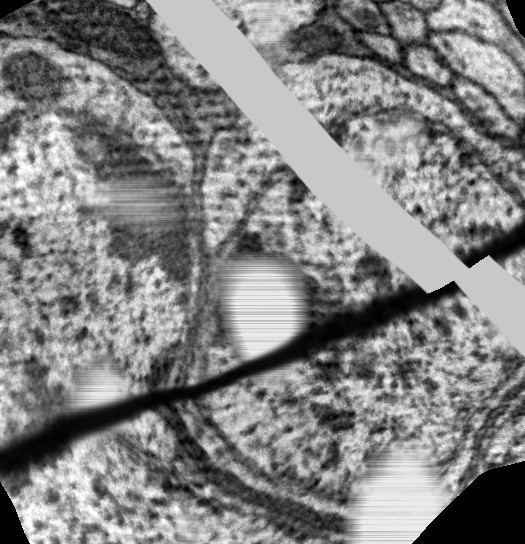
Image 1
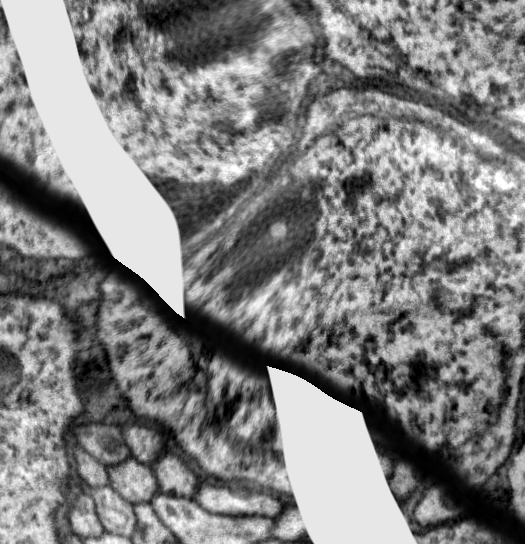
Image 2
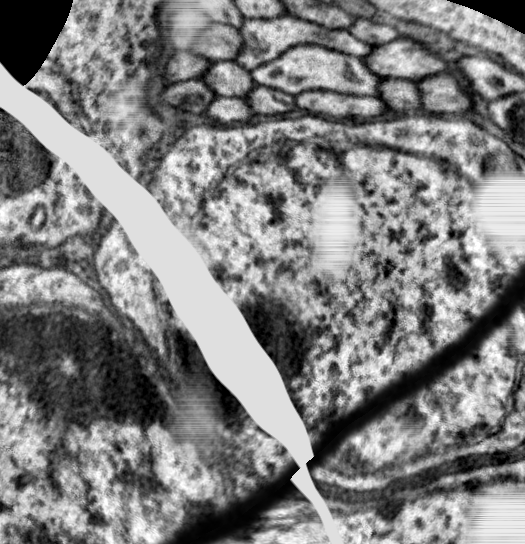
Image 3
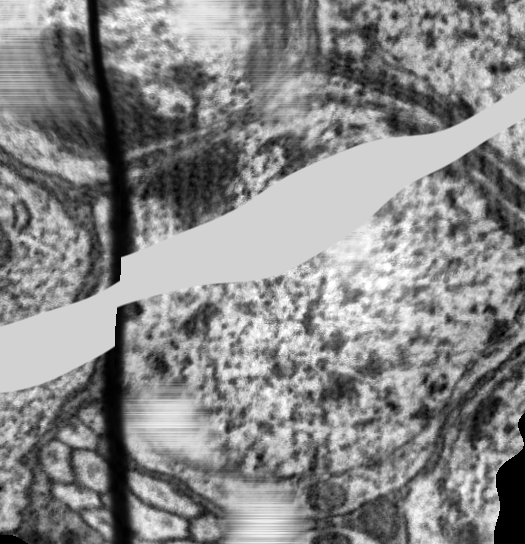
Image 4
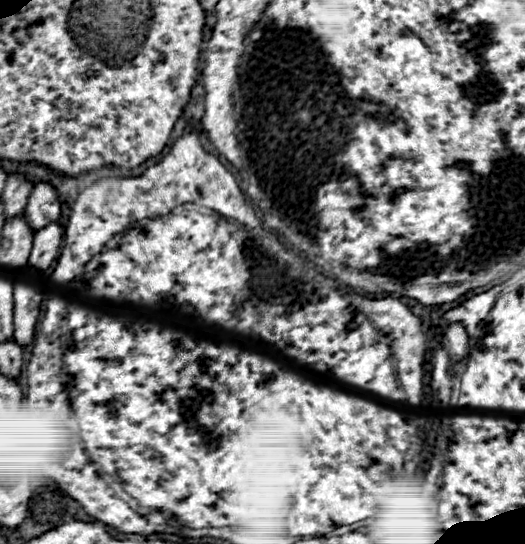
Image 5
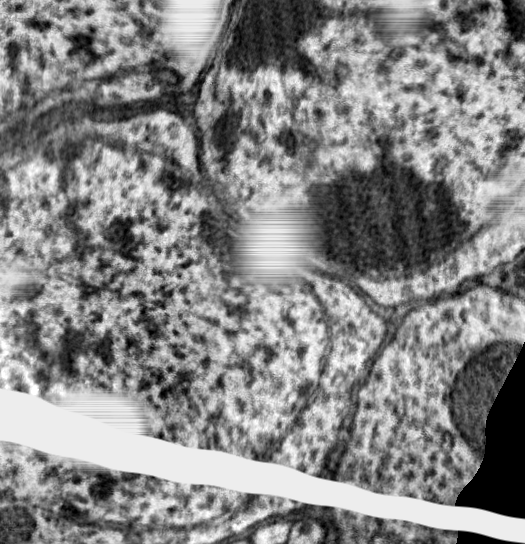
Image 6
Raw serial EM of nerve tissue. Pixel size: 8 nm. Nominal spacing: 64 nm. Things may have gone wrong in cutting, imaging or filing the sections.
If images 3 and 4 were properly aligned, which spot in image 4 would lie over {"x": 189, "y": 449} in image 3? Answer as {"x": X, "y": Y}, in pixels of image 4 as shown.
{"x": 210, "y": 116}

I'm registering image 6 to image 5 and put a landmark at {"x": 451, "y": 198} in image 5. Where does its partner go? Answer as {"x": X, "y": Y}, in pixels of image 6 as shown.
{"x": 283, "y": 81}

